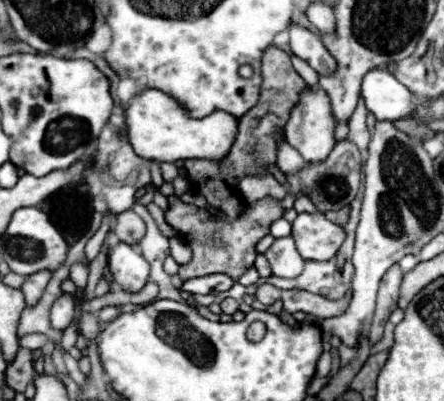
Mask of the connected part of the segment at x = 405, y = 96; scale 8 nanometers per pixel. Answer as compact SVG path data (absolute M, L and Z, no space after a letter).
M371 69L361 83L361 97L367 111L379 121L397 121L419 109L415 97L387 69Z

